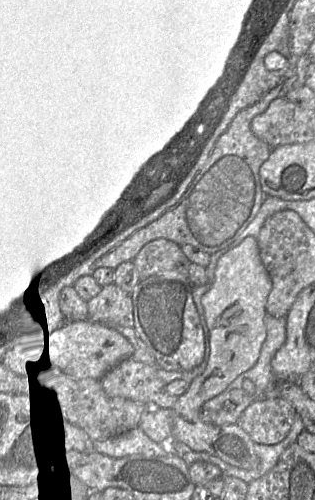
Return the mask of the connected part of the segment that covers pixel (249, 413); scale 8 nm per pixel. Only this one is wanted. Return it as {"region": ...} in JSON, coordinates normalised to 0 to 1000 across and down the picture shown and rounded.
{"region":[[[835,794],[800,804],[765,828],[752,850],[819,888],[870,890],[914,868],[940,820],[892,794]]]}

